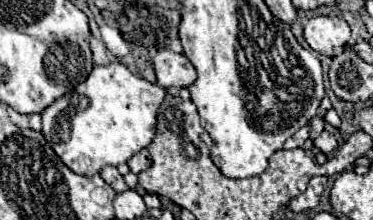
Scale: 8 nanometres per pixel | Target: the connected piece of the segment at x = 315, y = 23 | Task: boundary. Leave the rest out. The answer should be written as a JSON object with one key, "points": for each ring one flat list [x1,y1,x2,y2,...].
{"points":[[313,16,303,26,307,44,325,56,337,56,345,50,351,30,349,24,341,18,329,16]]}

